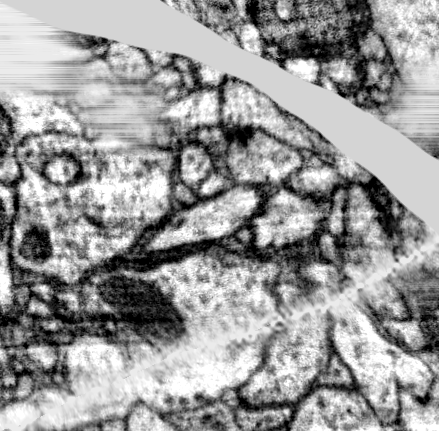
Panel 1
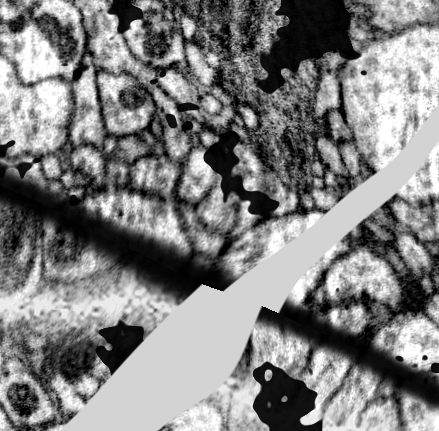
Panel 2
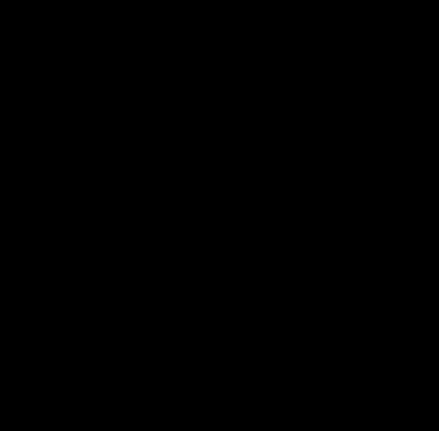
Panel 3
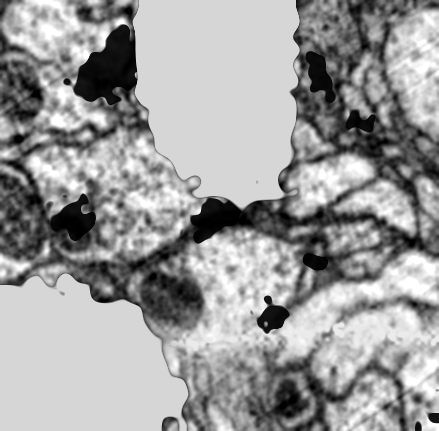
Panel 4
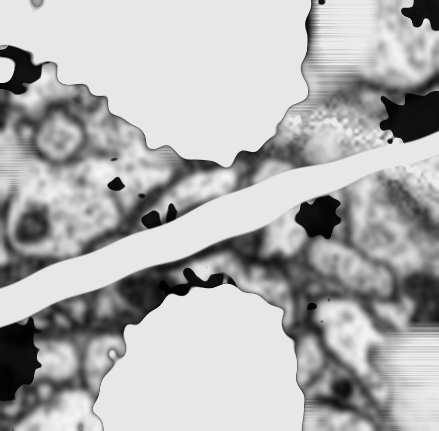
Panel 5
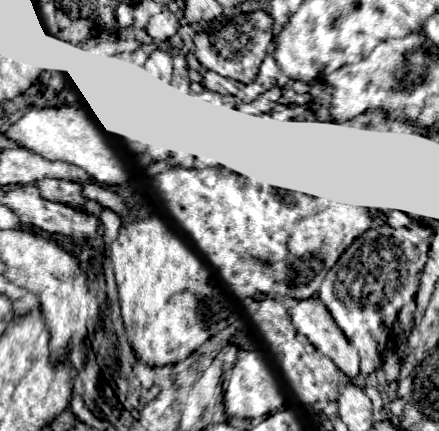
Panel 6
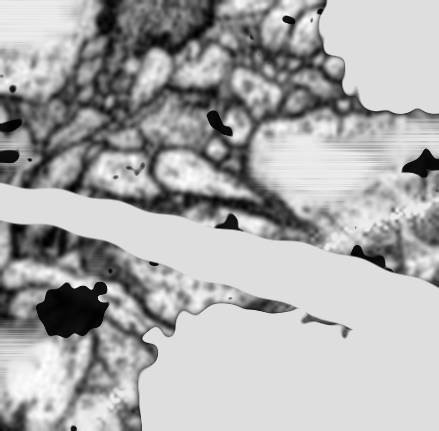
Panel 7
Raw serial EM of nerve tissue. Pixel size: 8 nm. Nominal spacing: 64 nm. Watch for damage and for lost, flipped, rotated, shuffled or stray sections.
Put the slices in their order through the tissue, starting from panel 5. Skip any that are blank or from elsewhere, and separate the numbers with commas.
5, 1, 7, 2, 4, 6

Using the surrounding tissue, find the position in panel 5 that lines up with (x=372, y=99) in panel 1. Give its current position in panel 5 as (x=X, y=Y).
(x=326, y=100)

